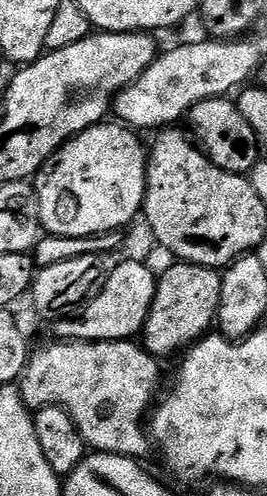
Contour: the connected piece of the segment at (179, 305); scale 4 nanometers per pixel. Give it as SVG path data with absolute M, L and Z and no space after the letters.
M173 262L165 273L160 273L157 293L143 329L145 351L164 358L175 355L180 348L188 350L197 341L204 340L214 327L221 305L221 278L222 273L216 268L184 262Z

